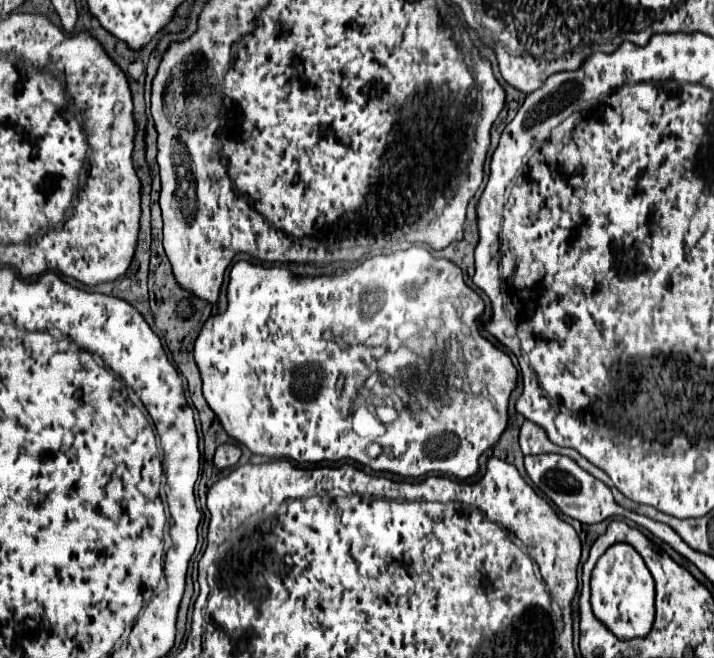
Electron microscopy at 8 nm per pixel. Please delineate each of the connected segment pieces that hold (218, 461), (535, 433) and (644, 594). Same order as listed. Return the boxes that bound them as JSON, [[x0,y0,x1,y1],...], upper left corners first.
[[214,443,242,469],[520,421,578,459],[592,543,654,637]]

